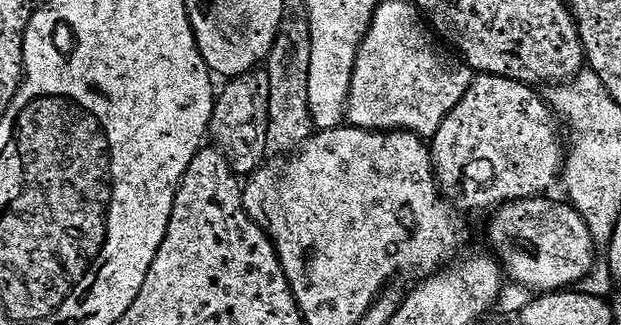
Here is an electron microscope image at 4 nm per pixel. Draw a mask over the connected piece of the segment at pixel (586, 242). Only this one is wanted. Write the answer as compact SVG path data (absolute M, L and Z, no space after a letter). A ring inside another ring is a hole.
M537 196L505 202L492 216L488 238L498 258L508 258L507 266L516 270L516 278L524 278L532 286L554 286L564 292L573 285L571 282L580 282L591 272L592 234L576 207ZM536 242L540 242L540 254L536 254Z

